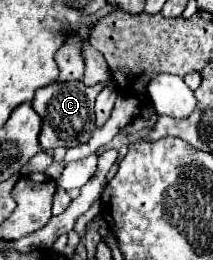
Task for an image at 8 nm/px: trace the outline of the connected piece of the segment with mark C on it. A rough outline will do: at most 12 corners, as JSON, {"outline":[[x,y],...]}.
{"outline":[[105,84],[39,88],[41,148],[87,144]]}

